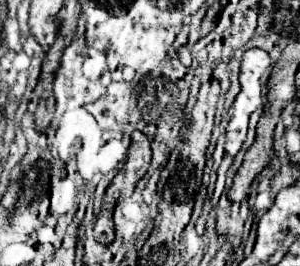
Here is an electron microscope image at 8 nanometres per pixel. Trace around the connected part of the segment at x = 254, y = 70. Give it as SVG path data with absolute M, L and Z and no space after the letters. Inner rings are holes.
M249 48L243 54L239 70L241 92L229 108L231 120L227 124L227 138L245 138L249 116L261 106L261 76L269 70L269 66L271 58L261 48Z

